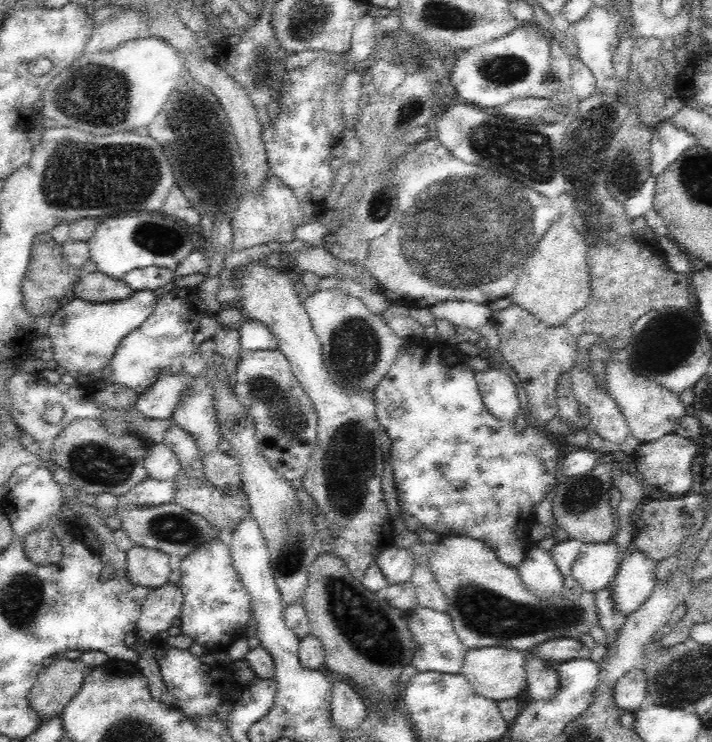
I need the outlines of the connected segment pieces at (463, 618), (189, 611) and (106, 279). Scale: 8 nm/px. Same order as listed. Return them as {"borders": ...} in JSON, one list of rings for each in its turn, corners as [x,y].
{"borders":[[[[447,536],[430,544],[428,567],[438,587],[448,599],[447,613],[460,642],[468,648],[501,646],[525,652],[554,638],[576,638],[590,632],[597,623],[596,594],[583,592],[576,600],[564,598],[544,599],[535,596],[522,583],[517,567],[506,565],[482,539],[468,536]]],[[[220,539],[205,542],[205,545],[199,546],[192,554],[181,560],[179,569],[181,570],[181,580],[177,586],[184,596],[182,610],[179,614],[181,633],[193,638],[194,642],[201,644],[207,651],[226,652],[236,638],[245,634],[246,624],[251,615],[250,595],[248,595],[238,571],[233,567],[229,543],[224,543]]],[[[100,271],[84,272],[74,283],[75,296],[88,302],[108,302],[128,298],[134,291],[127,282]]]]}

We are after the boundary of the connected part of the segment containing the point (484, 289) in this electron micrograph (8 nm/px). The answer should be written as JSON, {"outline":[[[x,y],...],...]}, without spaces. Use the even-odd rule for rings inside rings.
{"outline":[[[433,134],[428,135],[423,141],[413,144],[395,162],[392,183],[394,183],[394,188],[396,189],[400,210],[398,210],[392,226],[382,236],[369,241],[370,251],[368,256],[361,262],[363,267],[378,280],[379,285],[382,287],[381,294],[392,304],[398,302],[409,306],[409,308],[414,308],[414,306],[431,308],[434,304],[446,300],[491,303],[498,298],[510,296],[524,263],[534,253],[538,242],[542,240],[550,225],[560,216],[560,212],[550,204],[548,197],[536,192],[529,186],[528,188],[526,186],[514,186],[514,182],[508,180],[502,174],[498,176],[492,170],[486,170],[482,166],[458,160],[446,147],[440,144],[438,138]]]}

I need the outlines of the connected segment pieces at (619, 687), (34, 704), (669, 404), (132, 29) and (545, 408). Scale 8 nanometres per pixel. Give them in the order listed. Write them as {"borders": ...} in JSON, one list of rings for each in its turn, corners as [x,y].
{"borders":[[[[633,668],[618,678],[617,684],[612,688],[616,706],[624,710],[638,709],[647,696],[646,679],[645,671],[638,668]]],[[[56,659],[52,661],[47,667],[43,667],[37,679],[34,681],[32,688],[30,688],[28,702],[32,709],[34,709],[41,722],[46,718],[52,718],[56,714],[61,714],[65,706],[78,694],[82,683],[84,682],[85,675],[82,673],[85,664],[81,659]]],[[[618,355],[608,362],[604,386],[625,416],[630,433],[640,443],[650,443],[665,434],[674,433],[680,426],[682,417],[686,416],[687,406],[680,401],[679,394],[650,378],[638,376],[638,373],[634,372],[627,362],[622,362]]],[[[126,10],[118,16],[102,21],[94,30],[90,42],[86,44],[83,54],[96,54],[106,50],[112,50],[132,38],[150,38],[149,25],[146,23],[147,14]]],[[[514,303],[504,309],[492,310],[489,324],[499,334],[500,346],[496,354],[515,370],[527,394],[526,411],[534,417],[535,426],[543,428],[557,416],[556,386],[561,376],[570,371],[576,362],[576,354],[579,352],[576,347],[578,336],[570,334],[565,324],[546,326],[532,313]]]]}

